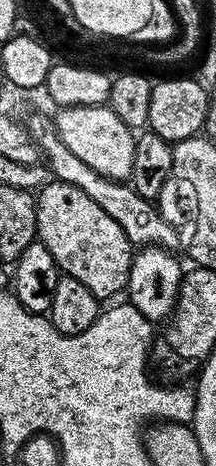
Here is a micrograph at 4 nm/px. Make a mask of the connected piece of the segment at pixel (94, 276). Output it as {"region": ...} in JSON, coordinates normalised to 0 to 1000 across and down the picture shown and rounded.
{"region":[[[269,386],[227,391],[176,410],[162,438],[176,517],[245,541],[245,558],[264,558],[278,582],[306,594],[375,601],[431,635],[514,644],[495,639],[528,631],[565,633],[588,620],[616,543],[597,506],[579,506],[579,498],[560,498],[560,481],[519,472],[440,431],[412,429],[375,403]]]}

